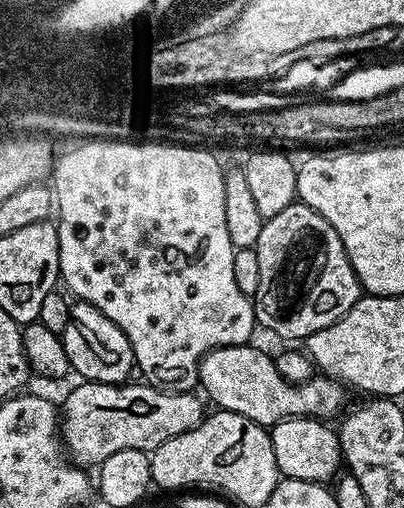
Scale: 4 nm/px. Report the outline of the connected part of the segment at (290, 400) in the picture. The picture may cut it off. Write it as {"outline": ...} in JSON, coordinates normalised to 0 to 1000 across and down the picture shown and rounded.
{"outline":[[[574,677],[522,689],[498,707],[495,762],[507,762],[505,778],[517,778],[537,793],[530,797],[540,805],[601,815],[634,835],[673,839],[723,819],[817,823],[856,801],[856,766],[837,748],[785,736],[760,752],[723,756],[700,744],[700,736],[691,736],[673,699],[663,701],[626,683],[616,677]]]}

